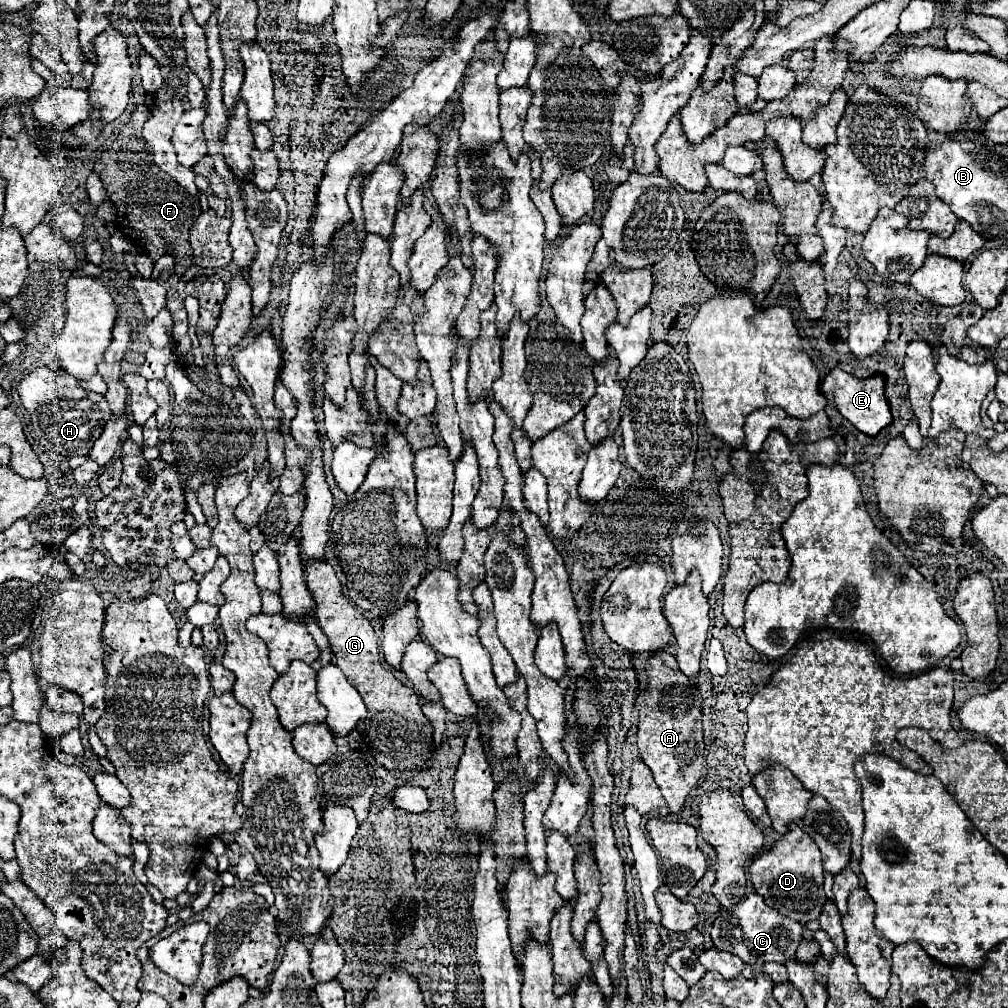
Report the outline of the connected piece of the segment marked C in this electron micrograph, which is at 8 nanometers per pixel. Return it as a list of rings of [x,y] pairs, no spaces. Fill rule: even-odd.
[[[753,892],[743,902],[717,912],[711,926],[711,940],[715,948],[739,956],[749,966],[767,962],[787,964],[789,960],[795,960],[795,952],[803,940],[803,926],[769,908],[765,900]]]

